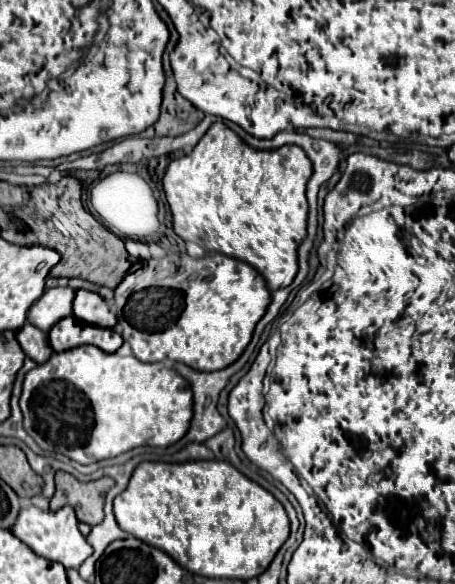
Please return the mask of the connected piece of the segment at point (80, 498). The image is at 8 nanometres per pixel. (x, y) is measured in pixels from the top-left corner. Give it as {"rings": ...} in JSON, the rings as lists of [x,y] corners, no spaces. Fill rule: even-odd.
{"rings":[[[59,471],[55,475],[55,485],[57,491],[51,499],[51,511],[71,505],[81,523],[97,525],[103,521],[105,495],[115,485],[115,481],[111,477],[101,477],[97,481],[81,483],[73,475]]]}

